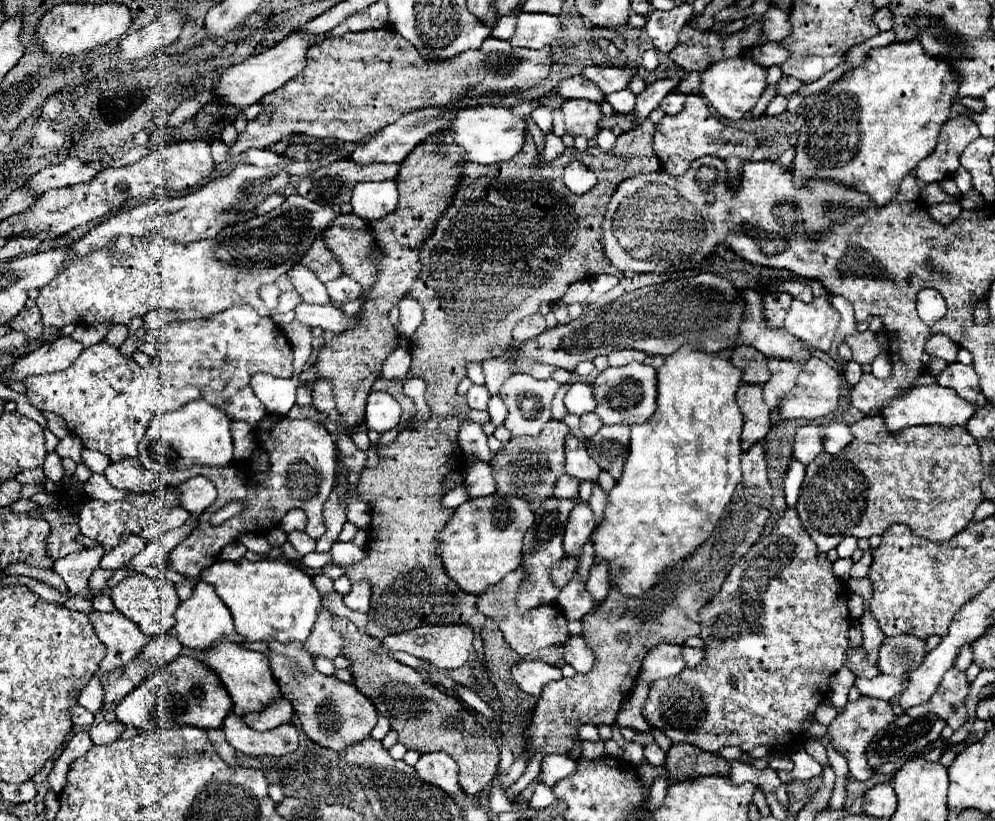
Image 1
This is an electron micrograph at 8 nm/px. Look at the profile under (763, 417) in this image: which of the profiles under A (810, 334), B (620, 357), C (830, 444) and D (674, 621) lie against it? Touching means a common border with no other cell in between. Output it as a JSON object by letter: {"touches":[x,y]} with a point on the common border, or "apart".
{"A":"apart","B":"apart","C":"apart","D":{"touches":[752,446]}}

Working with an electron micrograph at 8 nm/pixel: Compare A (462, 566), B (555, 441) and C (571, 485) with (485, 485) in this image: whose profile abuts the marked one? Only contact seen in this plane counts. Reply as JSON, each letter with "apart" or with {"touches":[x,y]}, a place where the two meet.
{"A":{"touches":[482,497]},"B":{"touches":[493,476]},"C":"apart"}

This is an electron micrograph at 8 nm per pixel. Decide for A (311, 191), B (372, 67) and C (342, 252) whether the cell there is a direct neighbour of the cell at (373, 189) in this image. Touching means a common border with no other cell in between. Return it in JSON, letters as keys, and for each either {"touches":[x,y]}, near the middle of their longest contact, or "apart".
{"A":{"touches":[367,180]},"B":"apart","C":{"touches":[359,217]}}

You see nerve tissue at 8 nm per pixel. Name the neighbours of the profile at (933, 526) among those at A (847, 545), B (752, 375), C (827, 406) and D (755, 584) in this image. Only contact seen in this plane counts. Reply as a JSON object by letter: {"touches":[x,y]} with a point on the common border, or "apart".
{"A":{"touches":[845,537]},"B":"apart","C":"apart","D":{"touches":[808,532]}}

